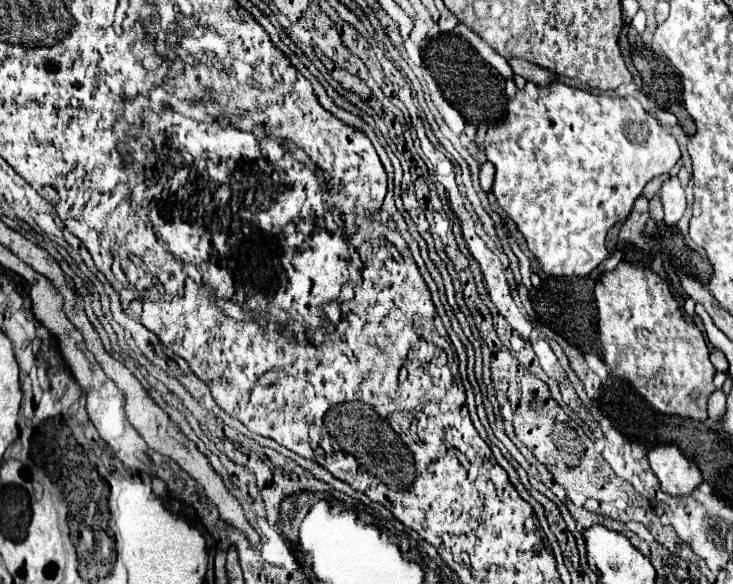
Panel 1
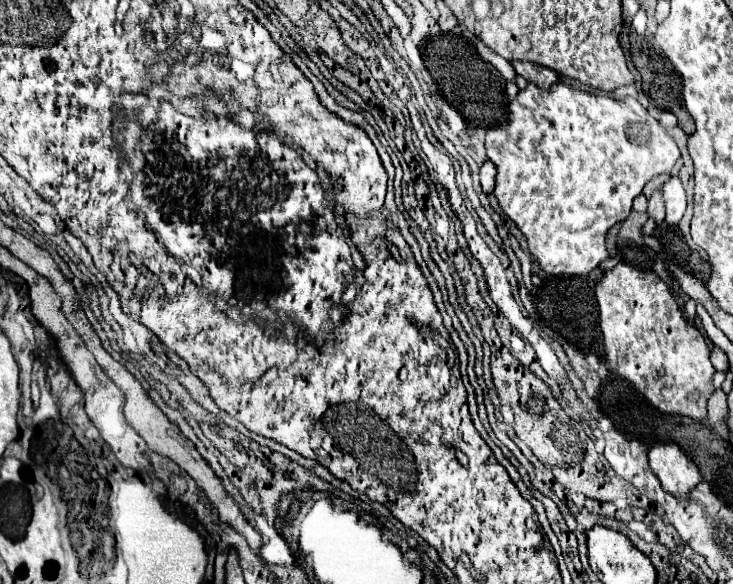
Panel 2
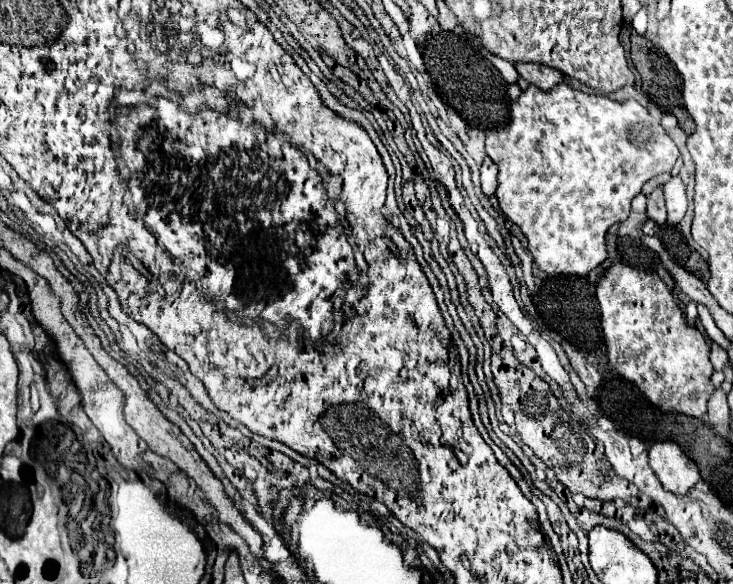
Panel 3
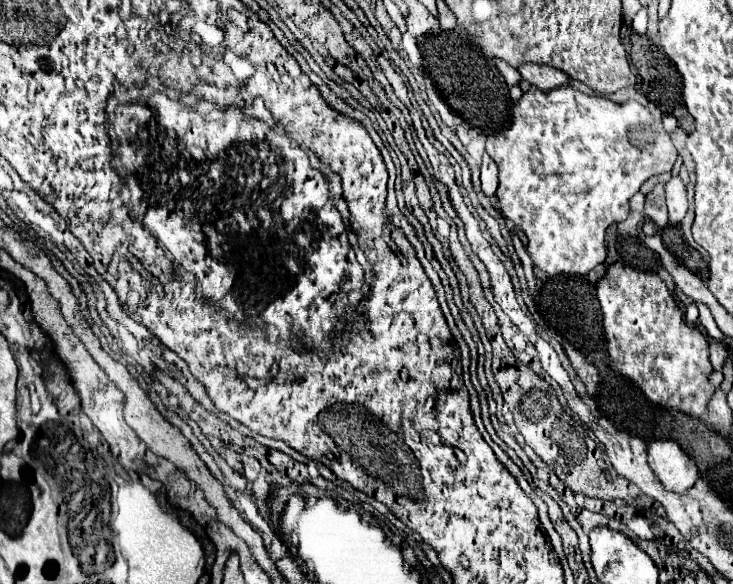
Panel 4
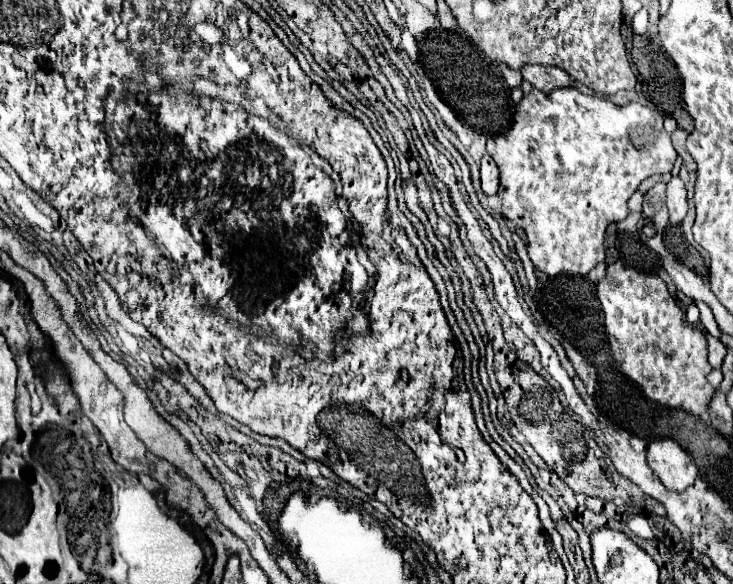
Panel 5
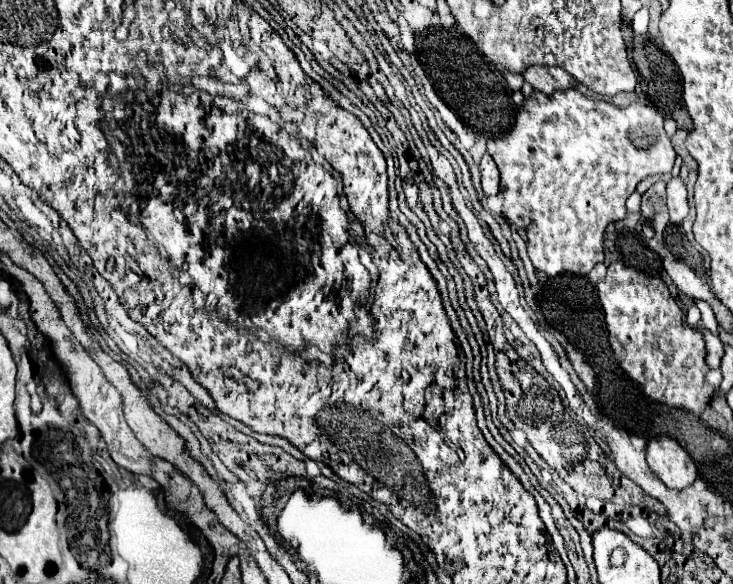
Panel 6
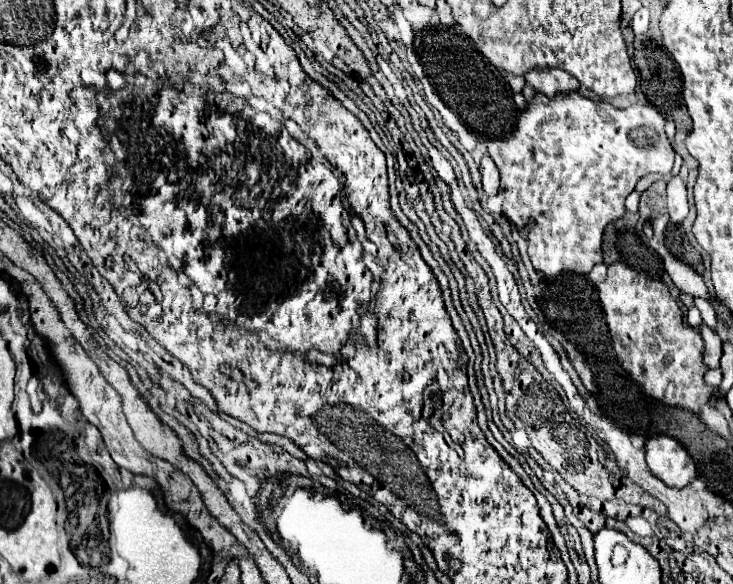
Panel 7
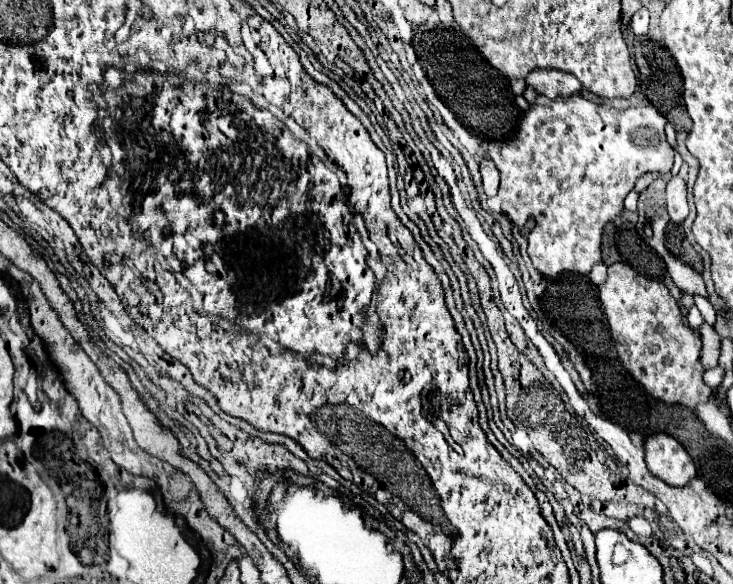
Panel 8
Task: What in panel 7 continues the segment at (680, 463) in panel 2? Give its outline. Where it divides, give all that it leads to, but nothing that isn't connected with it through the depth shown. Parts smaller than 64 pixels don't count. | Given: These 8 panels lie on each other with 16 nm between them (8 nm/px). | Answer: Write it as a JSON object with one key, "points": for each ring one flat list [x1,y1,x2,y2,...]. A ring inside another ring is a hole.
{"points":[[666,434,648,438,646,464,654,476,672,488,684,488,696,478,696,466,690,454]]}

